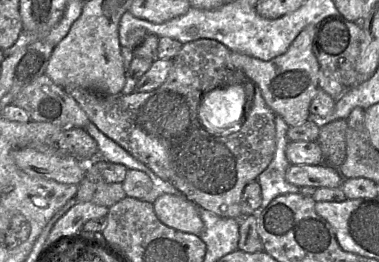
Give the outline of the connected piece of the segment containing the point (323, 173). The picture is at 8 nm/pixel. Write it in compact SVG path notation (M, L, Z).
M290 165L285 173L288 183L298 187L339 188L343 182L339 170L320 165Z

